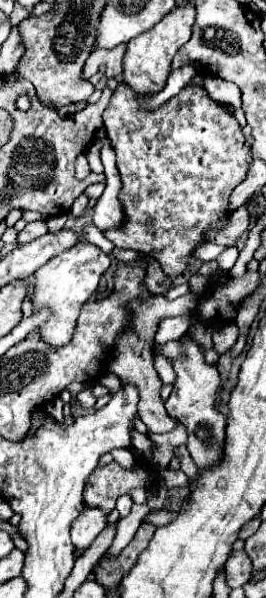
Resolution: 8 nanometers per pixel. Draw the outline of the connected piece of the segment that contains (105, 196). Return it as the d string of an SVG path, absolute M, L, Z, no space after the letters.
M100 128L96 132L94 140L102 142L100 158L104 164L106 182L105 190L94 206L92 224L96 228L100 228L102 232L106 232L106 230L116 230L118 226L124 224L124 212L122 212L122 204L118 198L122 184L118 170L116 170L116 156L112 152L112 146L110 146L110 140L108 140L104 128Z

